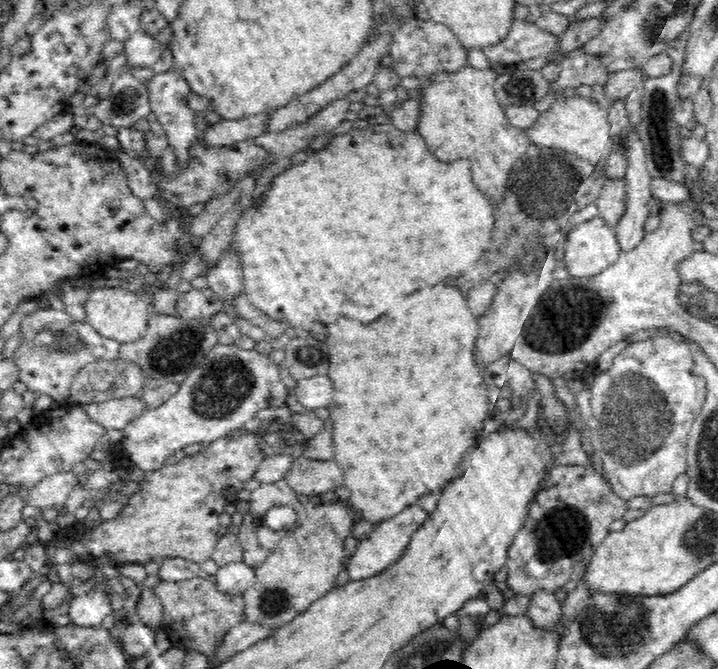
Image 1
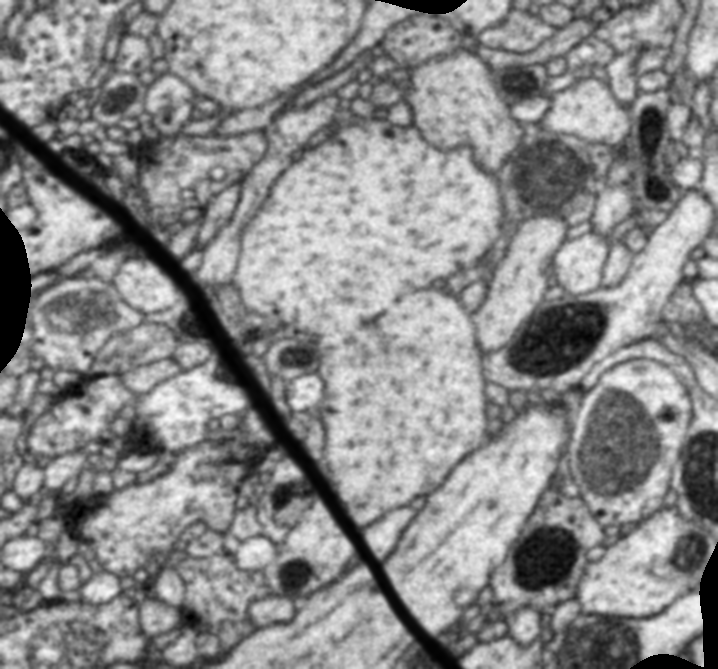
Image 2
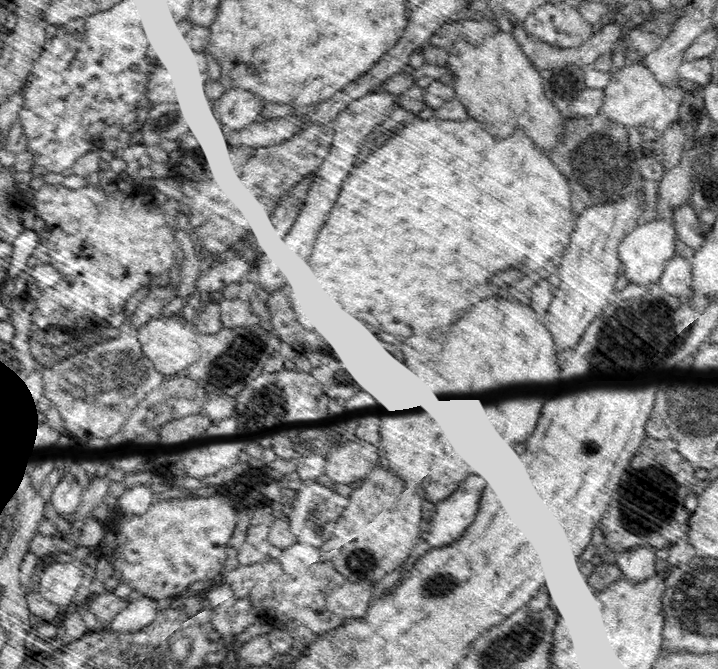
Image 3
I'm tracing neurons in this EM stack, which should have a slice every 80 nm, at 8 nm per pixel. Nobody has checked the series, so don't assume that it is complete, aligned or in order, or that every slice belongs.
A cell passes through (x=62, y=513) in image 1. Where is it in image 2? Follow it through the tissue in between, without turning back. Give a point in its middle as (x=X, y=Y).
(x=60, y=470)

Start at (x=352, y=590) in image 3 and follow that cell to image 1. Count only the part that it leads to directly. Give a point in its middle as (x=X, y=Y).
(x=242, y=638)

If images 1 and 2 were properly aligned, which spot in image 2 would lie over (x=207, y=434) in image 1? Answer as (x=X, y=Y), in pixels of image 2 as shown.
(x=236, y=399)

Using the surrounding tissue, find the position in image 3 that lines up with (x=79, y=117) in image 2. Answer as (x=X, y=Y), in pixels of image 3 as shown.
(x=122, y=142)

